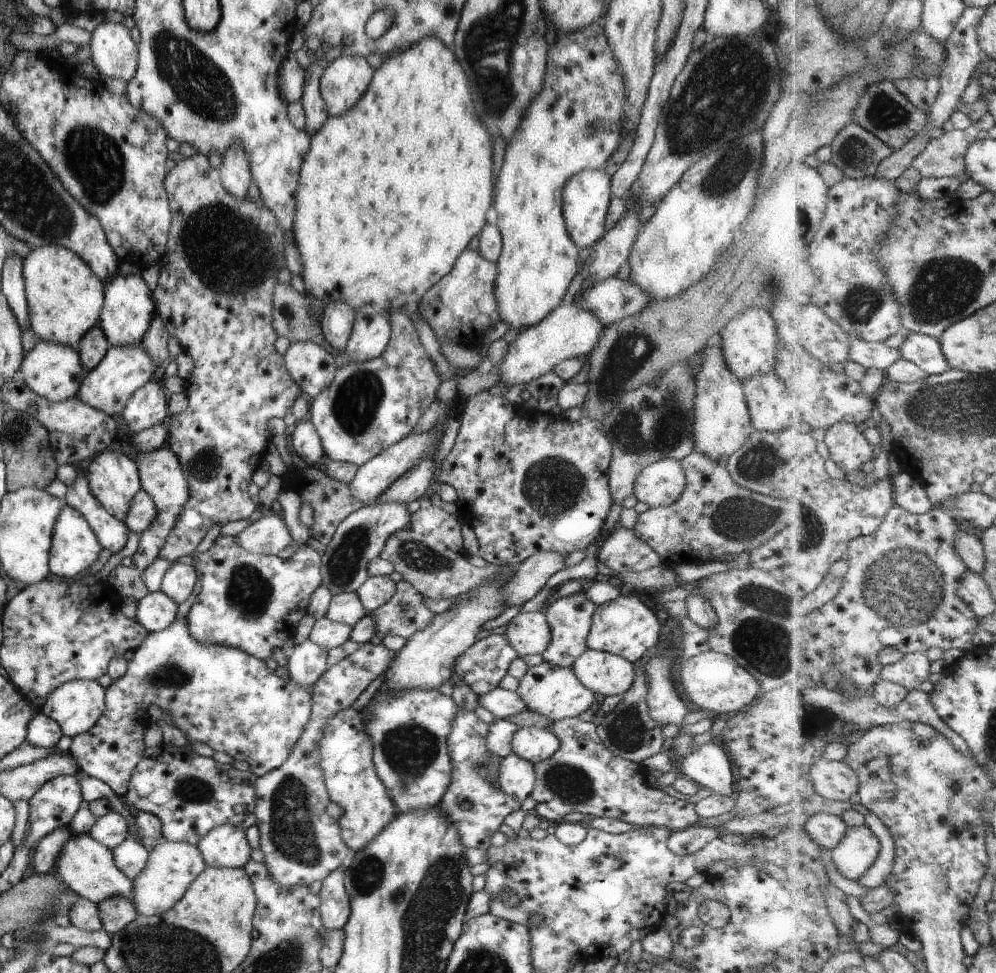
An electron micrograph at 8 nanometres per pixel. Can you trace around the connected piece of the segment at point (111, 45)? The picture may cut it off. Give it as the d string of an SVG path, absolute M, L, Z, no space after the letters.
M103 21L90 32L89 40L90 58L101 78L119 78L129 82L138 67L138 50L136 44L129 37L129 30L120 23Z

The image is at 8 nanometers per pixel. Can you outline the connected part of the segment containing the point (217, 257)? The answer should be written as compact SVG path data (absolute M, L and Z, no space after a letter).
M196 152L194 155L176 162L173 168L166 172L163 184L163 191L166 193L170 208L170 225L166 240L166 252L162 254L159 277L155 289L152 291L152 299L156 308L155 314L161 319L167 334L177 338L181 350L191 358L194 364L189 378L185 380L186 385L183 390L187 406L181 413L170 416L169 431L166 434L167 442L165 443L165 446L177 457L189 489L187 500L174 520L157 556L172 563L177 557L193 552L213 524L222 526L227 522L248 518L253 510L259 508L249 499L247 484L250 480L258 478L257 470L270 440L267 421L273 417L282 418L285 413L289 412L293 401L300 394L300 390L287 372L283 357L277 354L273 347L273 342L277 337L272 327L273 285L276 283L277 272L285 267L282 248L288 235L278 225L274 214L262 204L261 199L256 202L252 202L247 196L245 199L234 199L221 184L218 170L209 165L205 154Z

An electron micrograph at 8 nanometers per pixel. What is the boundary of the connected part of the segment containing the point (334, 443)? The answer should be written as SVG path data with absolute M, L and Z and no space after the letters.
M399 311L390 316L390 337L385 350L368 361L349 361L336 368L331 382L314 397L309 405L309 422L319 435L322 449L331 461L361 466L376 454L395 444L411 432L415 422L435 400L435 391L441 377L433 369L433 362L417 339L411 319Z

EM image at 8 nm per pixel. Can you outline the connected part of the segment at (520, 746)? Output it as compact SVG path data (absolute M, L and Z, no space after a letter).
M519 727L510 740L511 753L533 764L553 754L558 746L558 738L545 728Z

